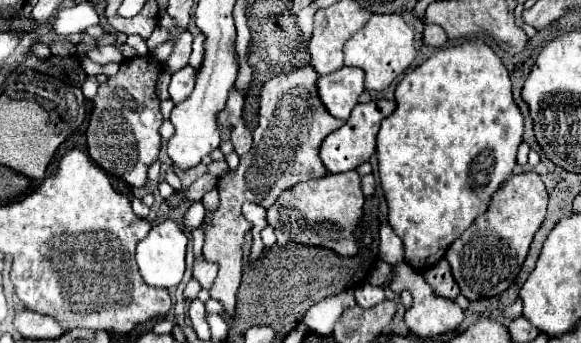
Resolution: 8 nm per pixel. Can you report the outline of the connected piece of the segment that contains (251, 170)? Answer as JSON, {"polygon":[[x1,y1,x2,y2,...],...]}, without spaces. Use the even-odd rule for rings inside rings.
{"polygon":[[308,65,288,75,272,77,264,83,260,93,260,121,252,131,252,149,246,157,240,157,240,165,236,169,230,169,218,179,216,187,220,191,220,207,206,229,202,253,208,261,220,265,212,295,216,295,216,299,224,299,224,309,230,317,234,317,236,291,242,277,242,241,252,229,252,223,242,215,242,205,246,201,256,201,256,205,270,209,284,189,326,175,326,167,322,165,318,153,320,143,330,131,336,131,342,121,330,117,322,105,316,93,316,79,316,71]]}

